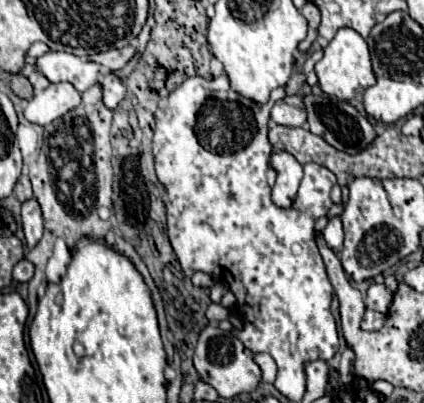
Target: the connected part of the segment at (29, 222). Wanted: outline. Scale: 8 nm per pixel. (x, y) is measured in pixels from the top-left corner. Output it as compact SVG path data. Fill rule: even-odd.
M37 198L25 200L21 204L21 218L23 218L23 230L25 230L27 246L33 248L43 236L43 214L41 214L41 206L39 206Z

